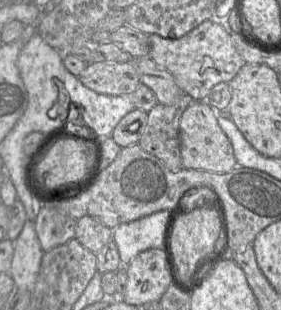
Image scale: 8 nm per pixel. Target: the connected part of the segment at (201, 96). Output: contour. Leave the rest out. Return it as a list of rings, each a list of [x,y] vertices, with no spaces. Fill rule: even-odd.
[[[209,19],[188,32],[181,38],[168,39],[156,34],[149,36],[149,57],[160,67],[167,70],[174,78],[182,93],[190,95],[195,101],[206,101],[211,89],[221,82],[229,83],[246,63],[231,41],[231,34],[221,22]]]

